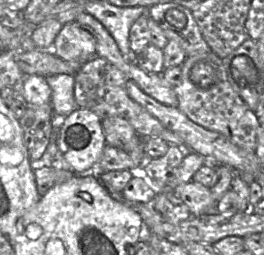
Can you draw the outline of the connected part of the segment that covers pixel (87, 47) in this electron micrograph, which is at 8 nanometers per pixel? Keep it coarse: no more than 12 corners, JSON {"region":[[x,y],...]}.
{"region":[[76,22],[63,25],[51,51],[66,61],[97,56],[94,37]]}

